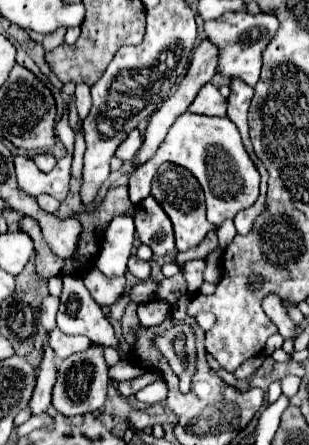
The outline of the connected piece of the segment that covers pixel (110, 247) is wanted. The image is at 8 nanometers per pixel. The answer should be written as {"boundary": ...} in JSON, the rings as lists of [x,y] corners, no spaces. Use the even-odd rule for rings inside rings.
{"boundary":[[[130,216],[114,218],[104,230],[96,268],[110,278],[122,276],[126,272],[126,262],[130,258],[132,240],[134,240],[134,220]]]}

